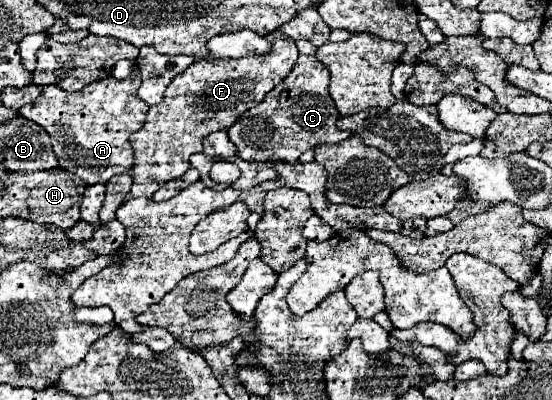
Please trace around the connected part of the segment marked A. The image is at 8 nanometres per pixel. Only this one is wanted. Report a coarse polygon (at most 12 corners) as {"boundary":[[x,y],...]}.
{"boundary":[[141,74],[45,86],[19,114],[85,184],[133,166]]}

